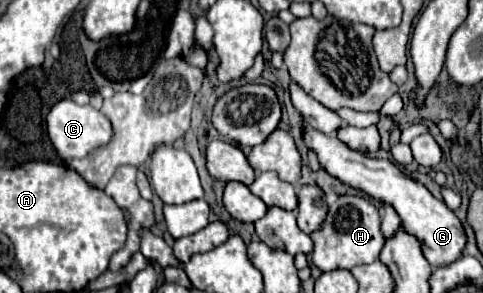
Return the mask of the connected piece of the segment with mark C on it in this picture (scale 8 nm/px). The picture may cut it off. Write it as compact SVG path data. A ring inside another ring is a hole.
M61 99L47 113L47 133L61 159L85 157L89 151L107 145L111 139L109 119L91 105L77 105L73 99Z

